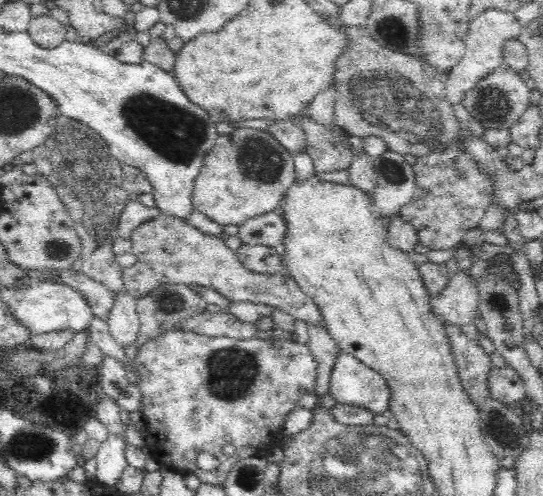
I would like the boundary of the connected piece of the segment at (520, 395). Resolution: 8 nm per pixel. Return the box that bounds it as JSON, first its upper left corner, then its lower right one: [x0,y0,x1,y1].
[489,366,527,404]

